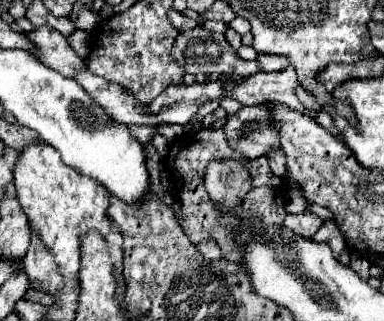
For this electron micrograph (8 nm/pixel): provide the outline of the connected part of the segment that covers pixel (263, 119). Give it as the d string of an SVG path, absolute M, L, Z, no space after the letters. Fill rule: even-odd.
M266 105L240 107L234 115L226 117L224 133L234 151L244 153L248 159L266 155L270 147L280 147L278 131L270 123L270 111Z

